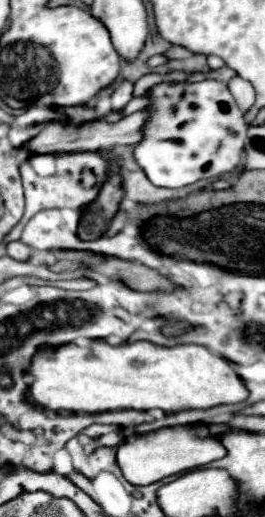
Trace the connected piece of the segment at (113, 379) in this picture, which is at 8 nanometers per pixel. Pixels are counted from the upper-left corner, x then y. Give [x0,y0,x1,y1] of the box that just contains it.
[27,340,249,414]

